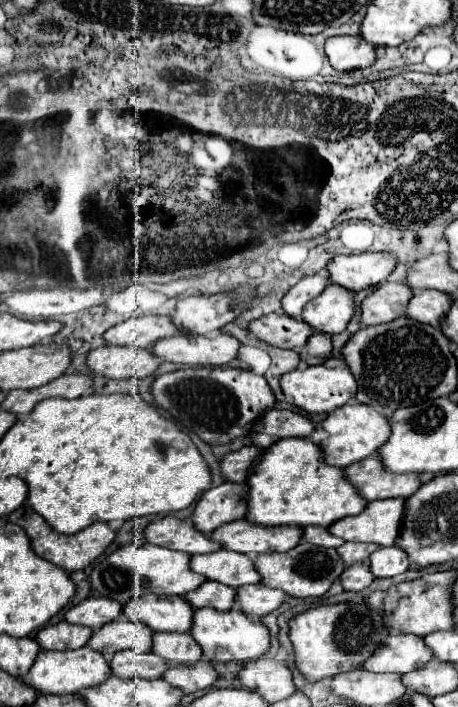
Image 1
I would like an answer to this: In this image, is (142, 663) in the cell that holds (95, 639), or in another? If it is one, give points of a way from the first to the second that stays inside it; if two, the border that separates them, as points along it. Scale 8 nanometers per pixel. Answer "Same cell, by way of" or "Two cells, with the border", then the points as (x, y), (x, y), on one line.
Two cells, with the border (108, 660), (112, 659), (112, 656), (120, 652), (120, 650), (130, 649), (138, 651), (139, 653), (146, 653), (151, 651)

